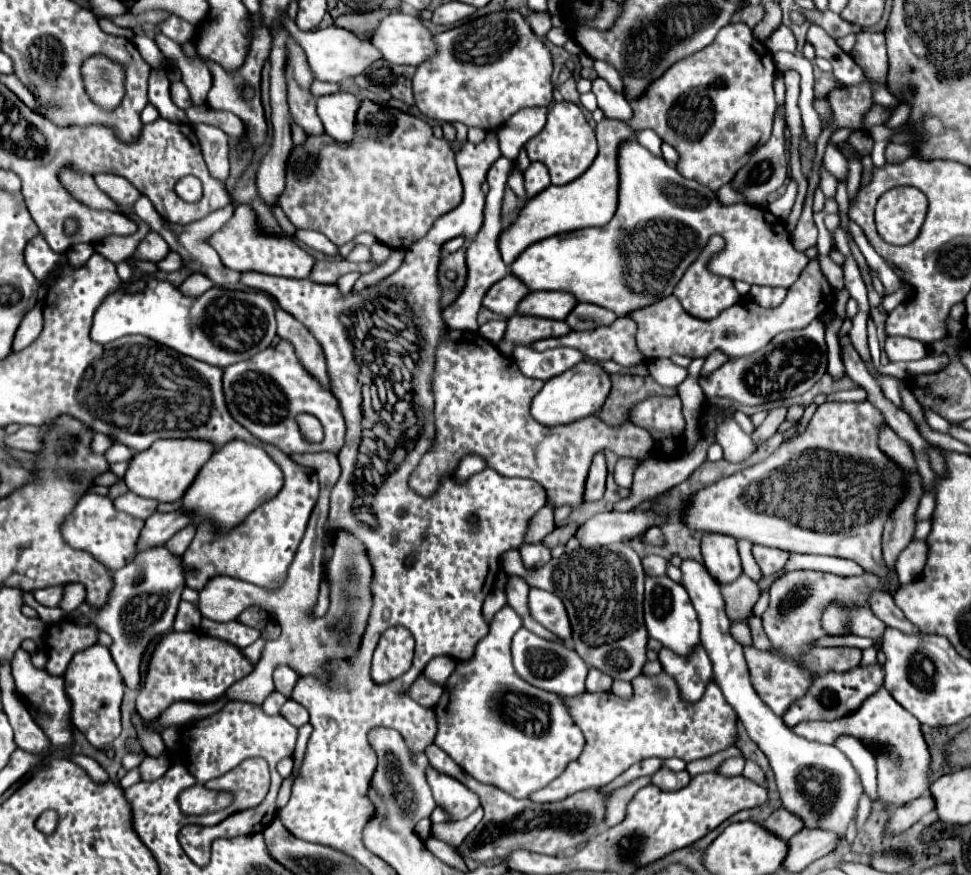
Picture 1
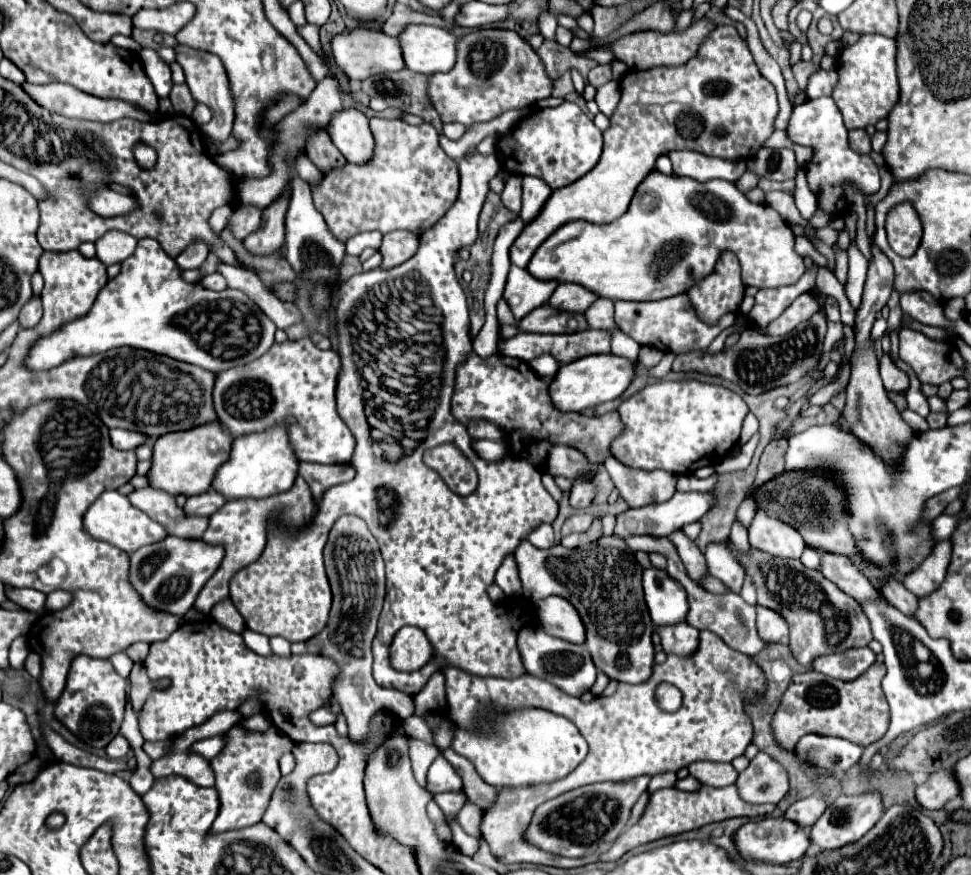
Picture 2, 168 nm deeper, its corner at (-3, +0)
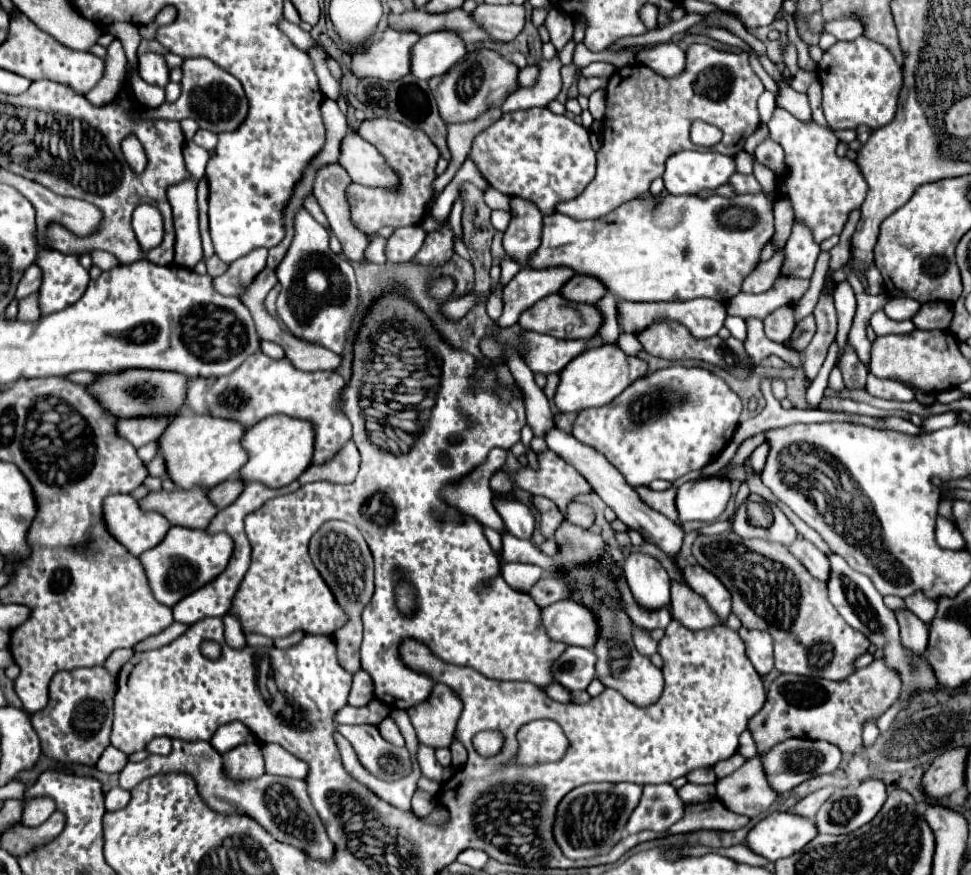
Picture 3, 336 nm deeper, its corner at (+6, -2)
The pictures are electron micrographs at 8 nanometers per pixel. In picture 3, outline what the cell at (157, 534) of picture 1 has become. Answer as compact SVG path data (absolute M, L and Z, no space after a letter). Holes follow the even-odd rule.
M236 479L236 481L224 481L224 483L208 489L208 499L212 501L214 507L224 509L224 507L228 507L232 501L236 501L236 497L240 495L242 487L244 487L244 483L238 481L238 479Z

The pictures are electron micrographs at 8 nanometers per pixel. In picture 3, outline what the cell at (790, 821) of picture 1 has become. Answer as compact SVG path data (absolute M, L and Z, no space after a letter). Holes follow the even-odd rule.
M824 787L824 789L820 789L820 791L810 793L810 795L808 795L808 797L804 797L802 801L798 801L798 803L796 803L796 807L794 807L792 811L794 811L796 815L806 817L806 819L814 819L816 811L824 805L824 801L832 795L832 791L834 791L834 787Z

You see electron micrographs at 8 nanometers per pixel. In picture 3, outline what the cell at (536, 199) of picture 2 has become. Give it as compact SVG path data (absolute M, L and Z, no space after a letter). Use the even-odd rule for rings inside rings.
M510 197L510 213L512 221L504 231L504 251L516 259L522 267L526 267L528 257L538 249L542 235L542 217L532 203L526 199Z

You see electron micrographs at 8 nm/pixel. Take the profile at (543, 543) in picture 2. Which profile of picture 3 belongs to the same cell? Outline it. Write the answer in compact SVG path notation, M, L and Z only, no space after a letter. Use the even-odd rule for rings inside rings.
M496 501L494 503L496 511L502 515L508 531L518 537L518 539L530 539L534 529L536 529L536 521L532 511L518 501Z

